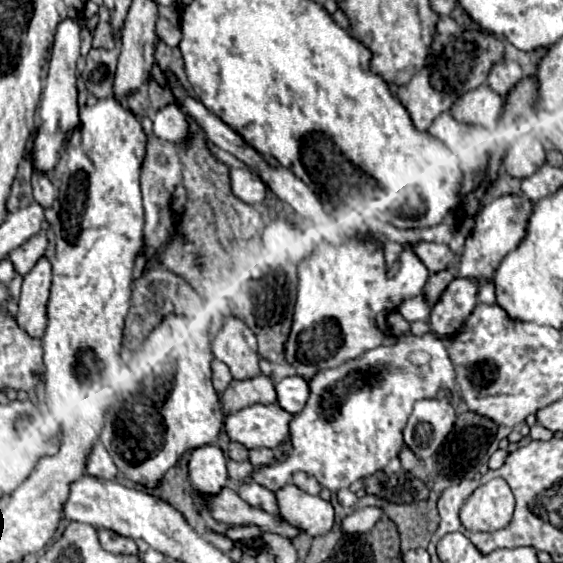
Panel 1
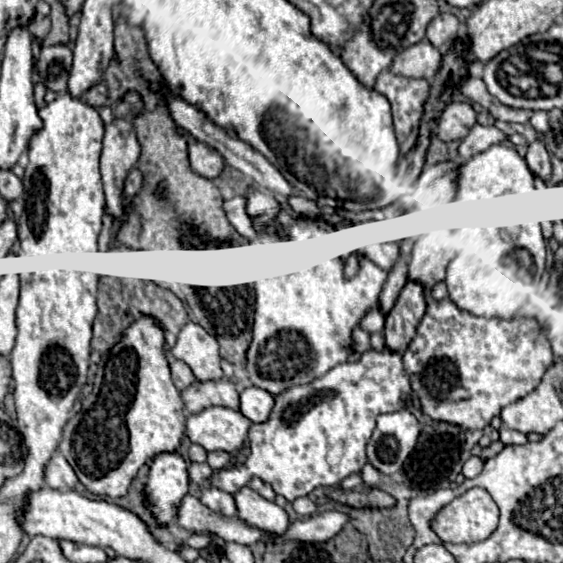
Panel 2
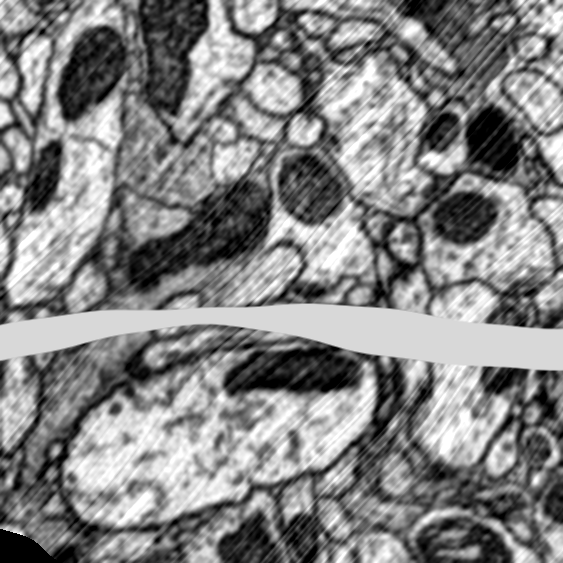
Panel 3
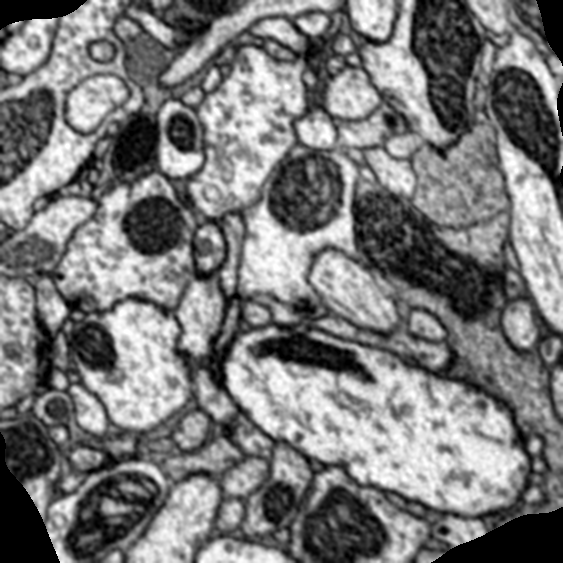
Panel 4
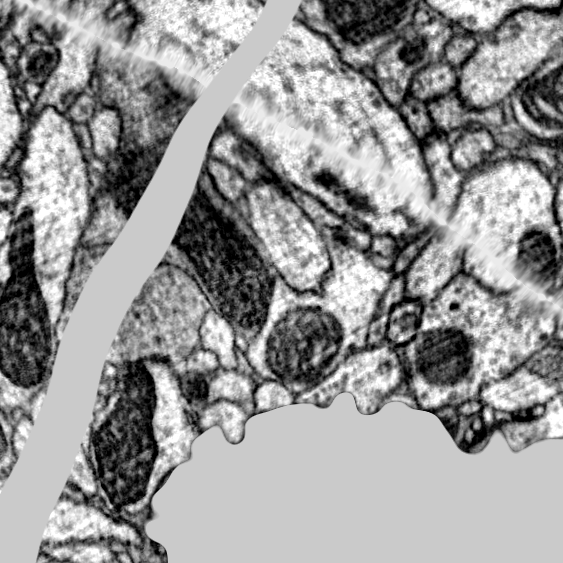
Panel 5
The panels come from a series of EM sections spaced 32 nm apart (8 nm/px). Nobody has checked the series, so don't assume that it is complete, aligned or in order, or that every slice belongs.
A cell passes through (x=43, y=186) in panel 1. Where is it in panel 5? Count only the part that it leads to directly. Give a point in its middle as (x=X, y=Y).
(x=1, y=189)

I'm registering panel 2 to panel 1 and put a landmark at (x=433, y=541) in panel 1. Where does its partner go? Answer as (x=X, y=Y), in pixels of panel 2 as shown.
(x=407, y=553)

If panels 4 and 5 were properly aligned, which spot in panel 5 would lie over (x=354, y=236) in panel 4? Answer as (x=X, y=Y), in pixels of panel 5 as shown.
(x=272, y=291)

